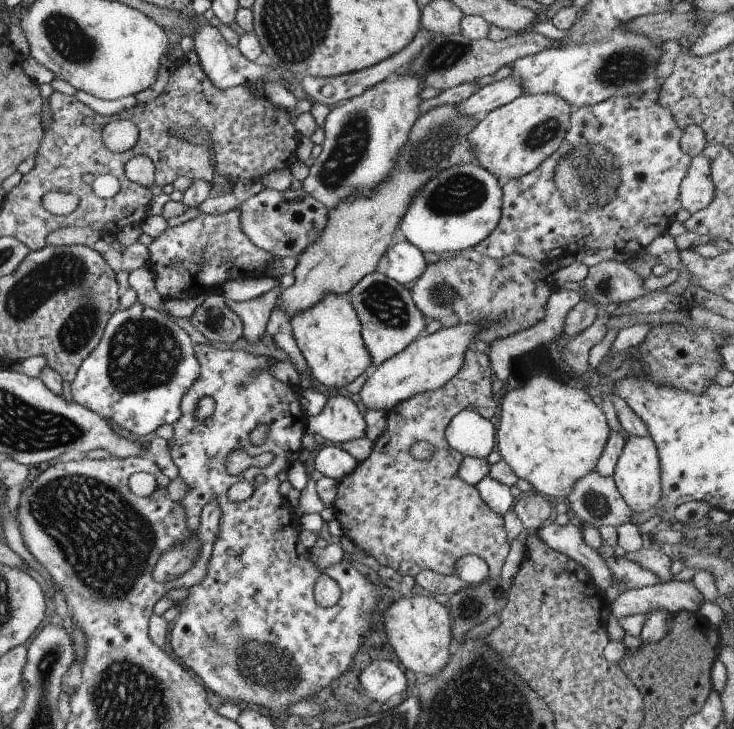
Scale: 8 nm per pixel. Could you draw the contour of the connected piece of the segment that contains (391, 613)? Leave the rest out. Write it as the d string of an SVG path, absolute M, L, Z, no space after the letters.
M410 594L401 596L383 612L383 631L389 645L395 652L397 660L412 670L421 678L433 676L437 670L441 670L449 658L451 652L449 641L452 639L449 622L450 614L443 604L437 602L431 596Z

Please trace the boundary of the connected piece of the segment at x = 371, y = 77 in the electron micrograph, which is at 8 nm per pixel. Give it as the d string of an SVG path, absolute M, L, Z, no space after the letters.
M419 26L419 30L415 32L415 36L413 36L413 40L405 46L405 48L401 48L399 52L392 54L391 56L385 58L381 62L370 66L369 68L364 68L355 72L345 73L333 77L312 77L306 76L303 80L302 85L303 89L306 92L306 96L309 96L310 100L319 103L325 104L325 106L329 106L335 104L336 102L341 102L341 100L347 100L347 98L353 98L353 96L359 96L361 92L365 92L367 88L373 87L379 81L383 81L385 78L390 77L393 73L399 71L405 64L409 64L419 52L421 52L421 48L431 40L430 35L427 38L427 33L429 30L425 30Z

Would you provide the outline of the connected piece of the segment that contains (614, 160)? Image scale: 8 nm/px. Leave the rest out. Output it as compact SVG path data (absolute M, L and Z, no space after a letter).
M645 92L645 94L631 94L631 96L615 96L615 98L609 98L609 100L603 100L603 102L597 102L593 106L579 106L579 108L572 109L572 113L569 115L569 130L563 138L563 142L559 145L559 148L548 156L537 168L531 170L527 174L521 176L521 178L515 178L515 180L509 180L506 182L501 190L503 196L501 196L501 218L497 222L497 226L493 228L493 232L474 245L474 249L483 254L483 256L498 259L513 253L519 253L519 256L523 258L530 258L537 262L543 263L544 261L555 261L562 258L566 254L573 256L579 252L585 252L593 249L613 248L619 253L629 252L629 254L635 255L643 252L645 246L659 234L663 234L667 231L670 223L674 220L675 213L681 209L678 188L681 180L685 178L691 157L685 154L681 148L679 148L679 139L682 135L682 131L677 128L677 124L673 122L673 116L667 108L663 108L659 104L659 100L656 95L651 95Z

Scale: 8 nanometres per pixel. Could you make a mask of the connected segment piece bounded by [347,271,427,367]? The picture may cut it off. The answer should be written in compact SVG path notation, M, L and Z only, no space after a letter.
M373 271L361 278L357 284L348 290L349 302L361 323L361 340L363 348L369 352L371 365L379 366L391 356L399 354L417 336L424 334L425 316L417 310L411 294L410 287L387 278L387 275Z

